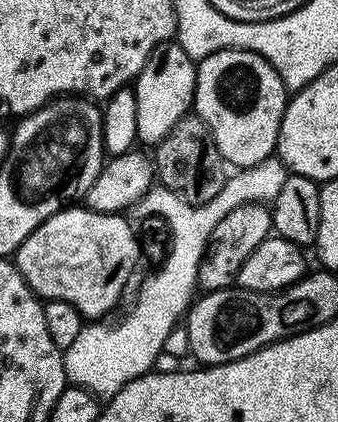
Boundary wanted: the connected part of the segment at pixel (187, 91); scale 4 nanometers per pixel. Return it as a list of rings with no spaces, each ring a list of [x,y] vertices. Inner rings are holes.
[[[177,41],[162,43],[153,49],[141,73],[133,81],[137,103],[138,142],[154,145],[163,140],[165,133],[192,110],[195,102],[196,60],[190,59]]]

